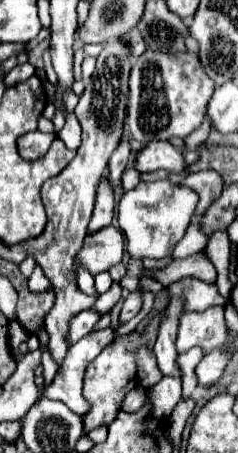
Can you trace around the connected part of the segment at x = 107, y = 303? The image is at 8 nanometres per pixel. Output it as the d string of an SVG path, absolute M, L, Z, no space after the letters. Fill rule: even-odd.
M113 283L107 293L103 293L103 295L97 297L93 309L95 309L99 315L105 315L105 313L109 313L109 311L113 309L113 305L115 305L119 299L121 299L121 287L119 287L119 283Z

